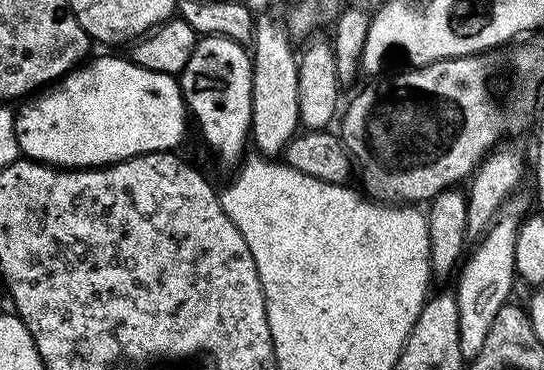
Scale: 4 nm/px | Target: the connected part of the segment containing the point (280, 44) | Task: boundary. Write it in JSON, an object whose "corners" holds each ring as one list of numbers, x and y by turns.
{"corners":[[260,16,251,44,253,61,253,88,251,89,251,125,249,133,252,146,257,146,262,156,277,157,293,140,301,127,299,117,299,62,298,52,289,44,290,32,286,24,271,16]]}

